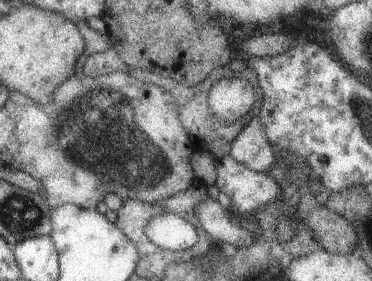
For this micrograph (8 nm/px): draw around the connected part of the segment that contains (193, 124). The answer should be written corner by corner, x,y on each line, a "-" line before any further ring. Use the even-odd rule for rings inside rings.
228,66
218,67
216,70
212,70
212,74
206,78
206,80
202,80
200,84
195,84
190,88
190,86
182,86
182,84
178,84
178,82
174,82
174,80
170,80
170,78
158,78
158,76
154,76
152,78
153,84
156,86
160,86
160,88
164,88
166,92
169,92
174,98
174,103
176,104
176,112
178,112
178,120
180,120
182,124
182,128
186,130
188,136
195,143
195,147
202,146
206,152
210,152
212,156
216,156
216,158
220,158
220,156
226,156
230,152
230,145
236,135
242,130
249,122
253,116
259,115
258,110
262,105
262,90
258,86
257,75
254,70
245,67
244,70
232,72
-
220,79
244,79
248,81
248,84
252,86
254,90
255,101
252,104
252,108
248,112
240,118
240,120
236,120
234,124
225,125
220,122
220,120
216,120
212,114
210,114
210,110
208,110
207,103
207,94
208,90
212,88
212,84

